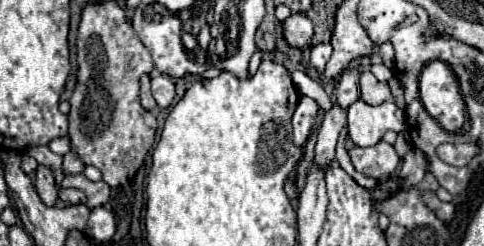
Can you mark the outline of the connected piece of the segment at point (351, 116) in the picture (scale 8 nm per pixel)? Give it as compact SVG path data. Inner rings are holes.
M356 100L348 108L348 136L356 146L374 146L388 130L406 130L406 116L394 102L370 106Z

